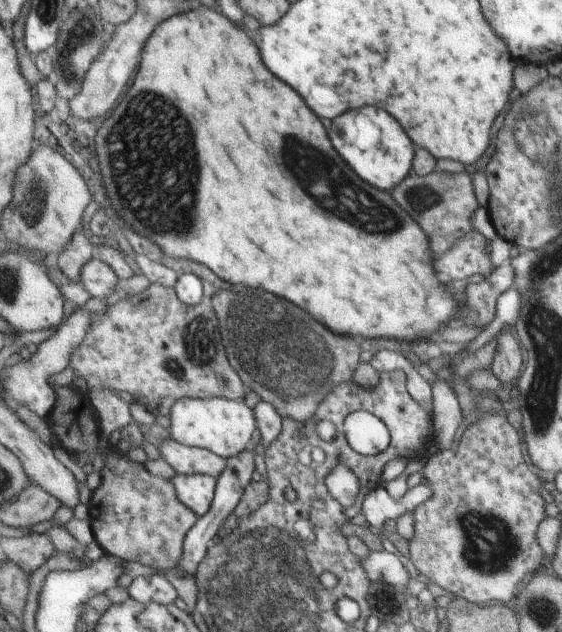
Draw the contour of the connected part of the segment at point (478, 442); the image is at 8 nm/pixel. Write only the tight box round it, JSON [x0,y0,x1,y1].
[408,412,545,604]

